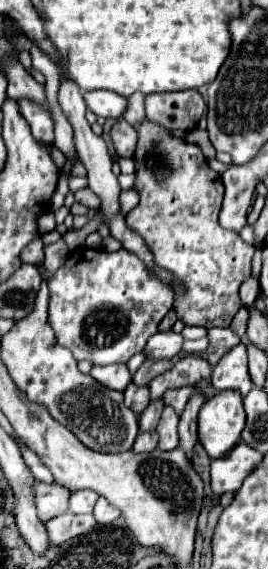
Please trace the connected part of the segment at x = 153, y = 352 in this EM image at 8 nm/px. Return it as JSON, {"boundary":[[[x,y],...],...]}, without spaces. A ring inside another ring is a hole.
{"boundary":[[[164,331],[164,333],[156,333],[148,339],[144,353],[148,359],[152,361],[162,361],[162,359],[172,359],[180,347],[182,347],[182,335],[174,333],[174,331]]]}

